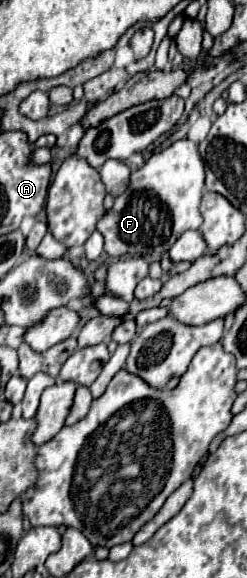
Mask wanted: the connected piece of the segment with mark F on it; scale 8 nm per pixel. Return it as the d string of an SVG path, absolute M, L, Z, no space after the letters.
M179 139L167 149L153 153L145 165L139 171L131 173L131 181L127 185L127 191L115 197L115 203L97 223L97 231L105 237L105 253L109 257L149 257L149 255L161 255L167 253L181 237L181 233L189 229L199 229L201 227L201 213L199 213L199 203L205 191L205 167L201 161L201 155L197 151L197 145L189 139Z

